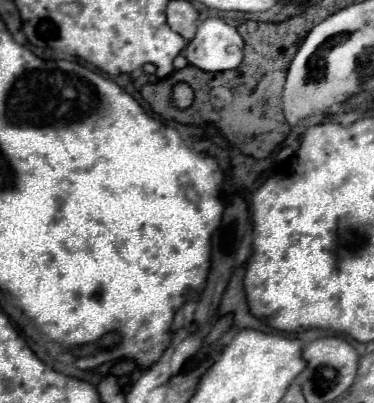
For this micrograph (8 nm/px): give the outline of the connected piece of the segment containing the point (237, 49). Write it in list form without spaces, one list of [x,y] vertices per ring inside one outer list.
[[[204,6],[204,9],[206,9],[204,12],[208,14],[208,17],[203,25],[199,25],[194,38],[188,42],[188,46],[184,49],[184,56],[188,63],[200,70],[206,70],[206,72],[222,72],[222,70],[238,68],[238,64],[242,62],[244,40],[238,34],[238,30],[234,26],[226,24],[222,18],[228,18],[228,12],[234,17],[234,14],[238,14],[240,10],[214,10],[208,6]]]

